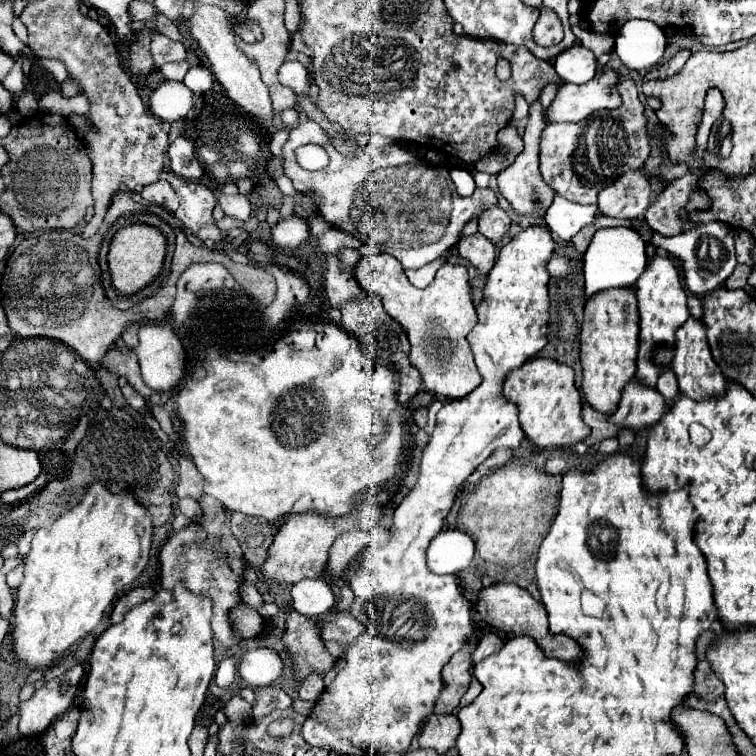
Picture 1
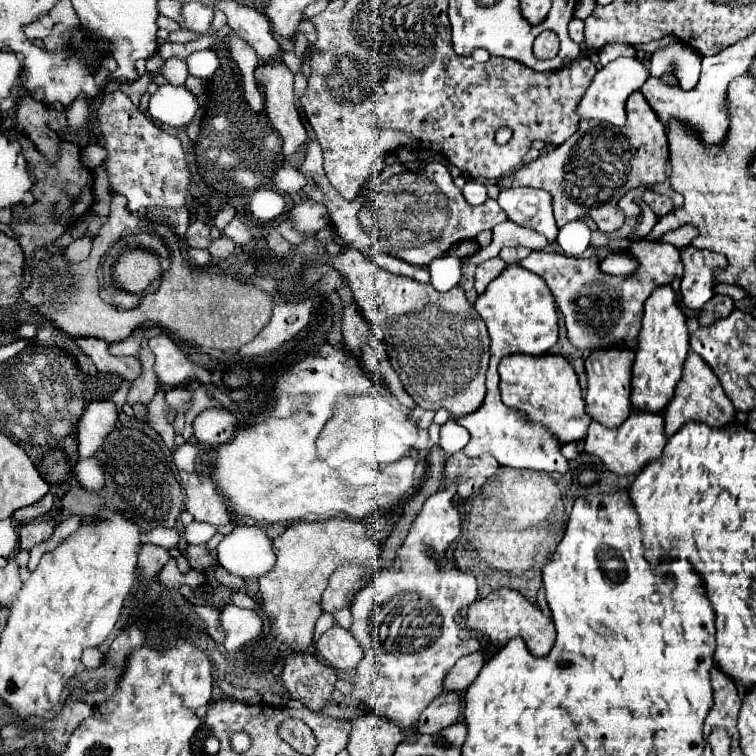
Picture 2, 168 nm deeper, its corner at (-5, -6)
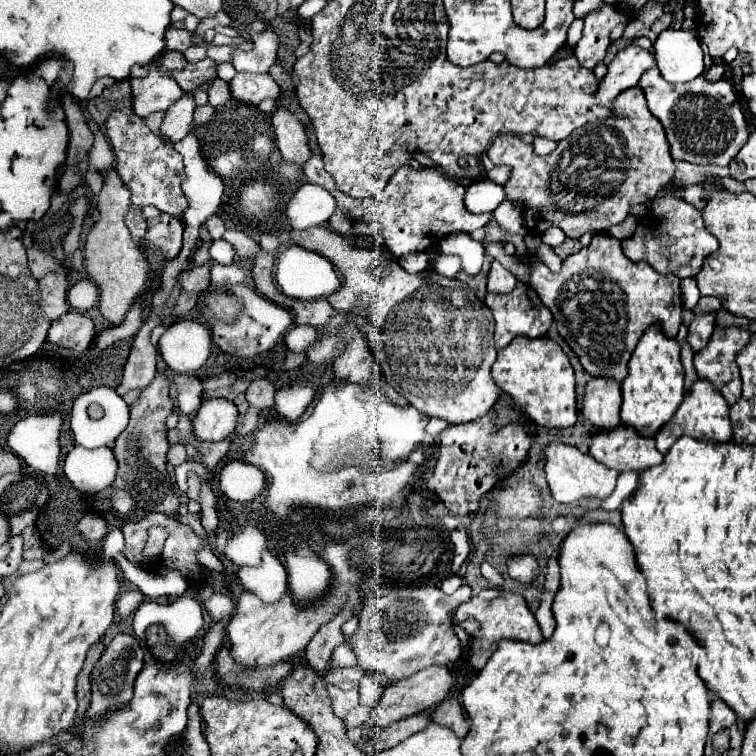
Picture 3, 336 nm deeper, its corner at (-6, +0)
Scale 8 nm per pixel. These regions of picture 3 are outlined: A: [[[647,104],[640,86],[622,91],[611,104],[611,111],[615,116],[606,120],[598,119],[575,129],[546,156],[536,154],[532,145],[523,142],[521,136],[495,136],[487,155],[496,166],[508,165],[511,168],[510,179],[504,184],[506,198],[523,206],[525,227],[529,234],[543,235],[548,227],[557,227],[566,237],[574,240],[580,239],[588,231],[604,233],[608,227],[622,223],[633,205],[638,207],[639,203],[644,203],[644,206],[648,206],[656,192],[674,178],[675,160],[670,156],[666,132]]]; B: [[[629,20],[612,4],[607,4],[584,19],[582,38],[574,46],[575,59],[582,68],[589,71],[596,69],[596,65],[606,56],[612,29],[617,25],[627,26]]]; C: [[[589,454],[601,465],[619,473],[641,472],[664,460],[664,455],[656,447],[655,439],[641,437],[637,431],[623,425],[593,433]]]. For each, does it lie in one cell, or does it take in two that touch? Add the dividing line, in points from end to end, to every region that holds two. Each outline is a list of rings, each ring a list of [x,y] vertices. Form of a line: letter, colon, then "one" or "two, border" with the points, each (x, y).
A: one
B: one
C: one

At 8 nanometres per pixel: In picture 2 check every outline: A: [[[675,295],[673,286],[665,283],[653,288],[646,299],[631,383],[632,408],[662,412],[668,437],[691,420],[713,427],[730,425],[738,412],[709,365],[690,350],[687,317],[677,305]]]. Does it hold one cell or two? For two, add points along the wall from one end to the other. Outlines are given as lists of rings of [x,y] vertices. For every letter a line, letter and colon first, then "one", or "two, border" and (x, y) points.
A: two, border (690, 350), (684, 359), (681, 375), (676, 382), (672, 396), (662, 411)

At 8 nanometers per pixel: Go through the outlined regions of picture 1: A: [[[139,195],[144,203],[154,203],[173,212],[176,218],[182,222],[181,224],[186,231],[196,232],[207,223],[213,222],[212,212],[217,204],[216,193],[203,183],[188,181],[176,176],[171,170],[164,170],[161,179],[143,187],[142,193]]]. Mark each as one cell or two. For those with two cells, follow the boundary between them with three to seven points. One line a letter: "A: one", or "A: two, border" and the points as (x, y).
A: two, border (161, 179), (163, 178), (169, 184), (178, 199), (178, 206), (174, 213)

